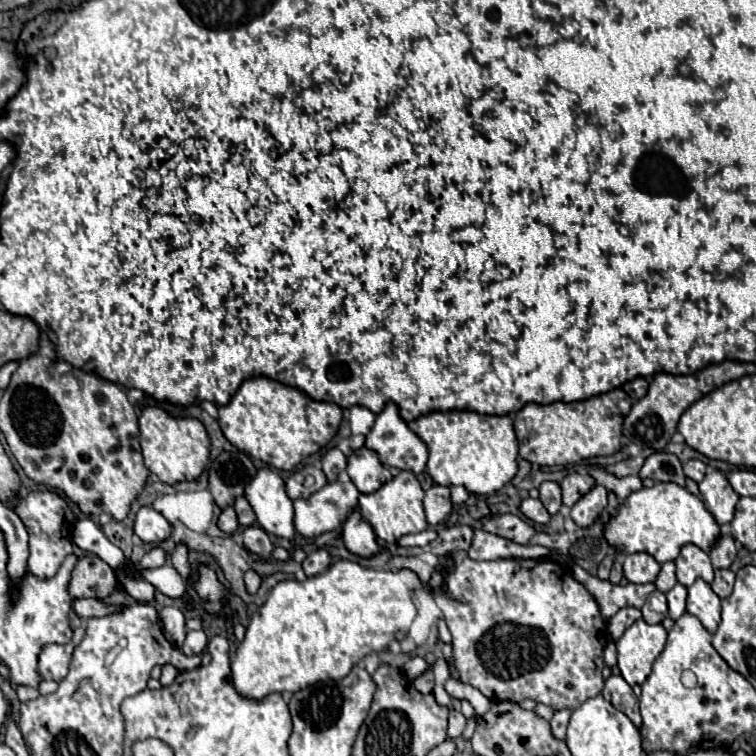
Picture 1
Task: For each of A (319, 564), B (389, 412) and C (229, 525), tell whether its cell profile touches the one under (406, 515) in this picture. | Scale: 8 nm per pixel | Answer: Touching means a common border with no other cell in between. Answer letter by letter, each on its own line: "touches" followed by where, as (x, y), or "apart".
A: apart
B: touches (409, 470)
C: apart

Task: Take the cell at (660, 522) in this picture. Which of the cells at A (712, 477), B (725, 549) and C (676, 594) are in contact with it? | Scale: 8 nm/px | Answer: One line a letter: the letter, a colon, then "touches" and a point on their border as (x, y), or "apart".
A: touches (710, 512)
B: touches (715, 541)
C: apart

